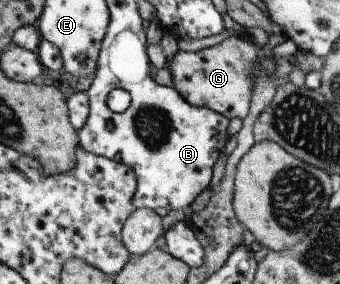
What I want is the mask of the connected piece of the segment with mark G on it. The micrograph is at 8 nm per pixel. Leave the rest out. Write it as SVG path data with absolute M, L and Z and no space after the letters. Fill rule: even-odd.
M234 35L223 42L197 52L179 50L171 60L166 59L162 46L157 43L146 48L151 70L169 69L173 88L194 107L207 107L228 119L244 119L250 111L254 82L250 69L259 64L259 48L245 38Z

